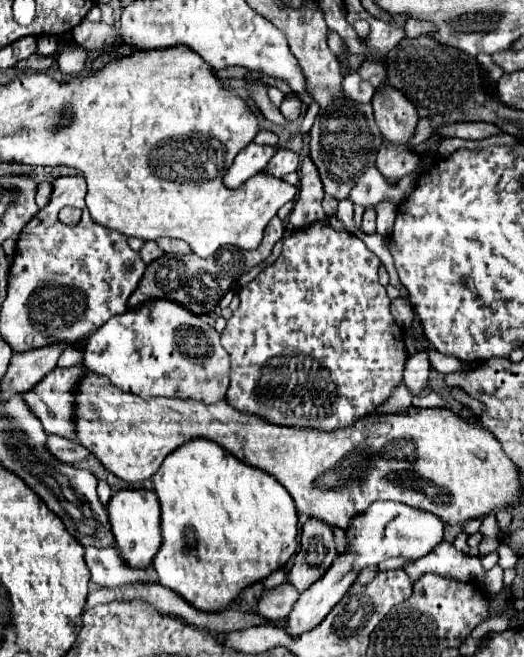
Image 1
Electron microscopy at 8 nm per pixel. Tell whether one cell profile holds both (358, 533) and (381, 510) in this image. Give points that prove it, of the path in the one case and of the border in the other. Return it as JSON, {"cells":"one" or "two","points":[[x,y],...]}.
{"cells":"one","points":[[370,523]]}

